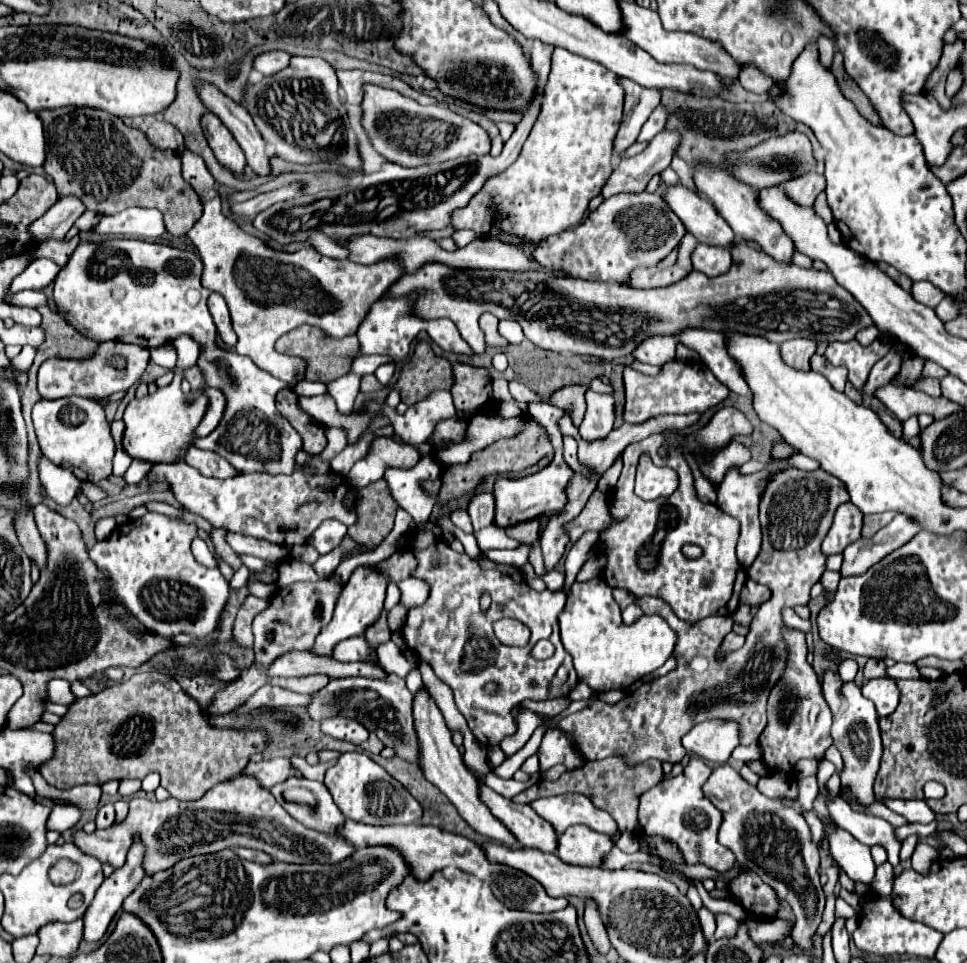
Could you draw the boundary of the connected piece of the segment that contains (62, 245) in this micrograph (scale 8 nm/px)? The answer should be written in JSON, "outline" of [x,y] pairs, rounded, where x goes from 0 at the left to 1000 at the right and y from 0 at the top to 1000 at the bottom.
{"outline":[[[73,248],[73,252],[69,250],[47,250],[38,261],[36,261],[36,269],[40,267],[49,267],[49,269],[57,269],[57,273],[61,273],[63,277],[71,271],[75,259],[80,256],[82,248]]]}

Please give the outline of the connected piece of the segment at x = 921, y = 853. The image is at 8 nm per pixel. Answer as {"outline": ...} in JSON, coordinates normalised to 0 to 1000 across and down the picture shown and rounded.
{"outline":[[[952,873],[952,875],[948,875],[948,880],[946,880],[944,888],[942,888],[942,900],[946,904],[950,904],[950,907],[959,907],[959,904],[963,904],[963,896],[969,890],[971,890],[971,882],[957,875],[957,873]]]}

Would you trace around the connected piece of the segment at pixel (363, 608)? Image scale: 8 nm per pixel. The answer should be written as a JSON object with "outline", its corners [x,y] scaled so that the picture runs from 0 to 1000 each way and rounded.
{"outline":[[[371,587],[365,597],[361,599],[359,607],[355,610],[353,614],[353,620],[351,620],[351,626],[346,630],[346,639],[342,643],[342,647],[330,657],[330,664],[326,666],[326,672],[322,676],[330,678],[330,680],[342,680],[344,672],[359,664],[359,661],[367,661],[367,659],[375,659],[377,653],[390,645],[392,641],[392,634],[396,630],[396,624],[398,624],[398,612],[402,607],[402,597],[390,589],[390,587]]]}

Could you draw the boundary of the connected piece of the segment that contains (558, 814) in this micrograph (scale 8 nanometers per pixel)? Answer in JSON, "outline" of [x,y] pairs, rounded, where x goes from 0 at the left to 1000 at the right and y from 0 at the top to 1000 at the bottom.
{"outline":[[[574,826],[557,830],[549,834],[549,838],[555,842],[555,846],[568,853],[576,865],[582,865],[586,859],[597,855],[603,855],[615,863],[626,863],[630,867],[640,863],[636,850],[632,850],[628,842],[615,838],[605,826]]]}

